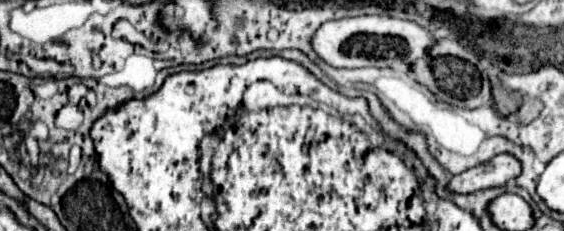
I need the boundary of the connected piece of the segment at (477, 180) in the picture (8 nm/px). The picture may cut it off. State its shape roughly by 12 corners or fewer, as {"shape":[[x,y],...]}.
{"shape":[[511,154],[451,176],[447,190],[471,194],[519,176]]}

